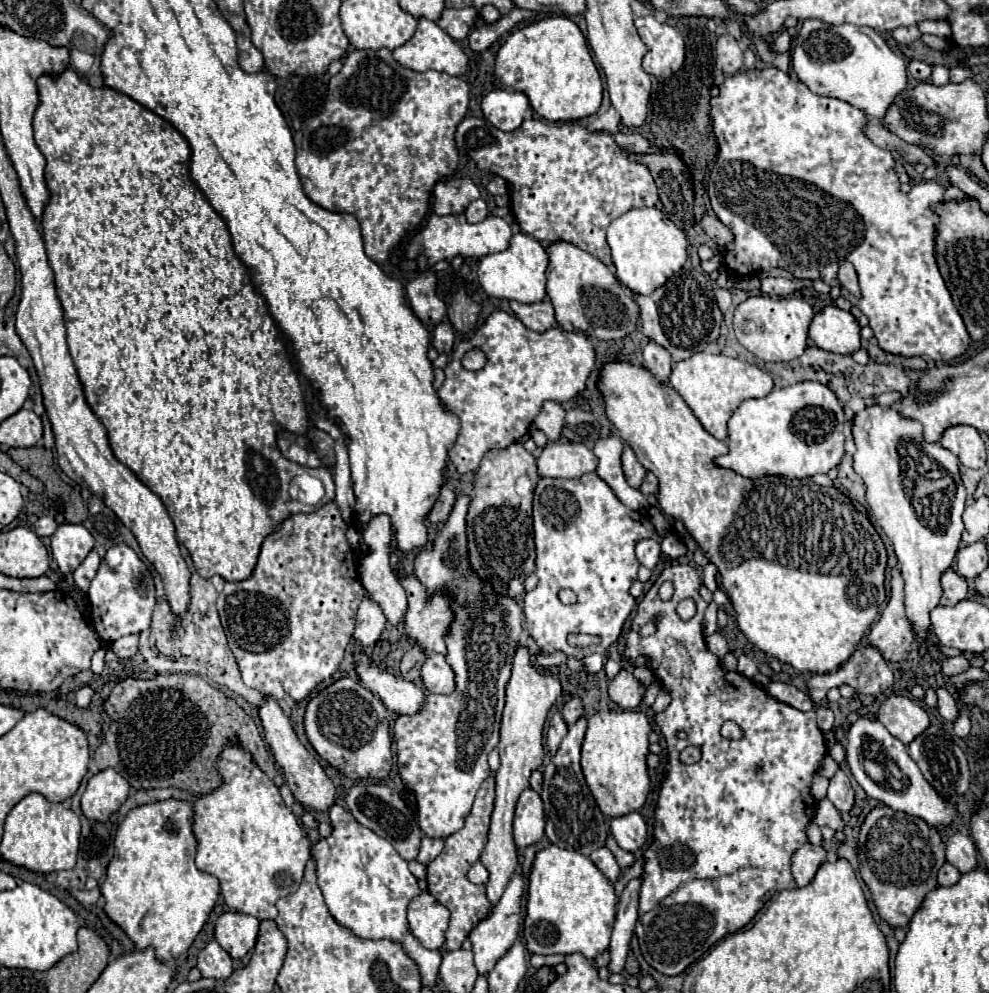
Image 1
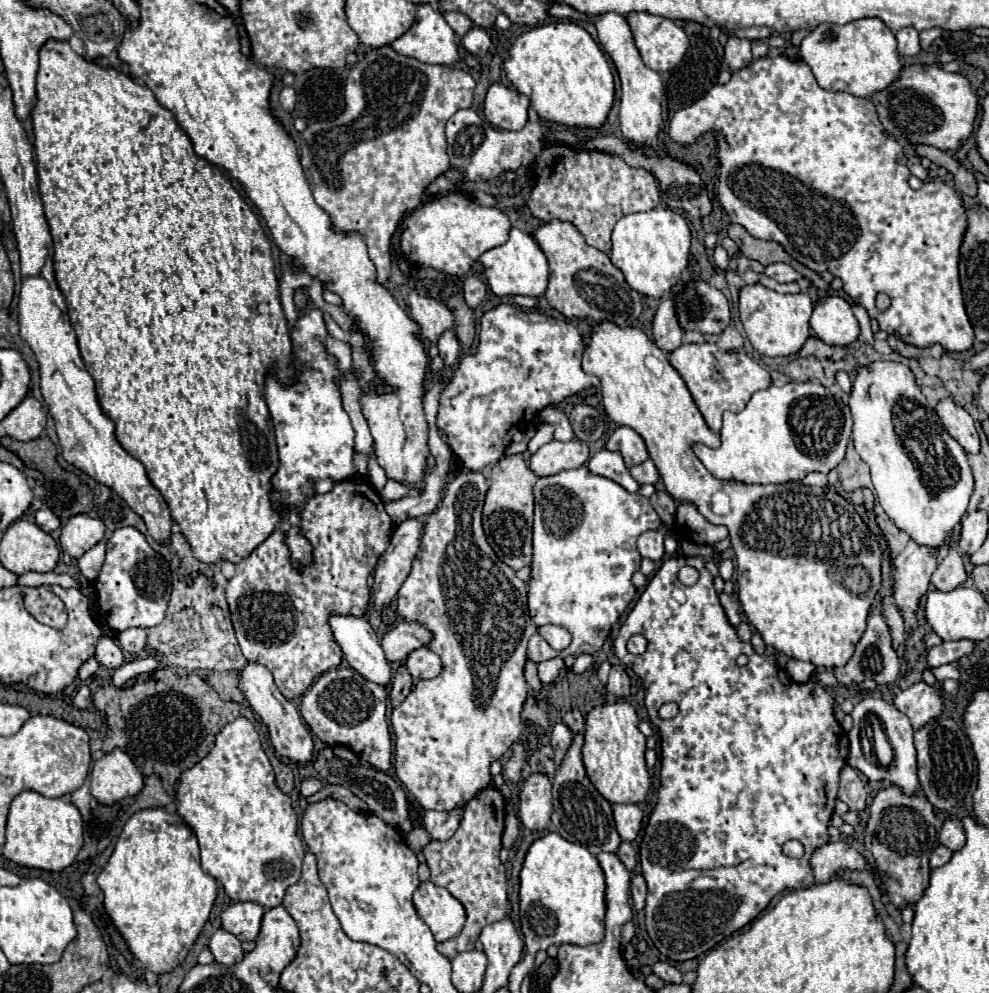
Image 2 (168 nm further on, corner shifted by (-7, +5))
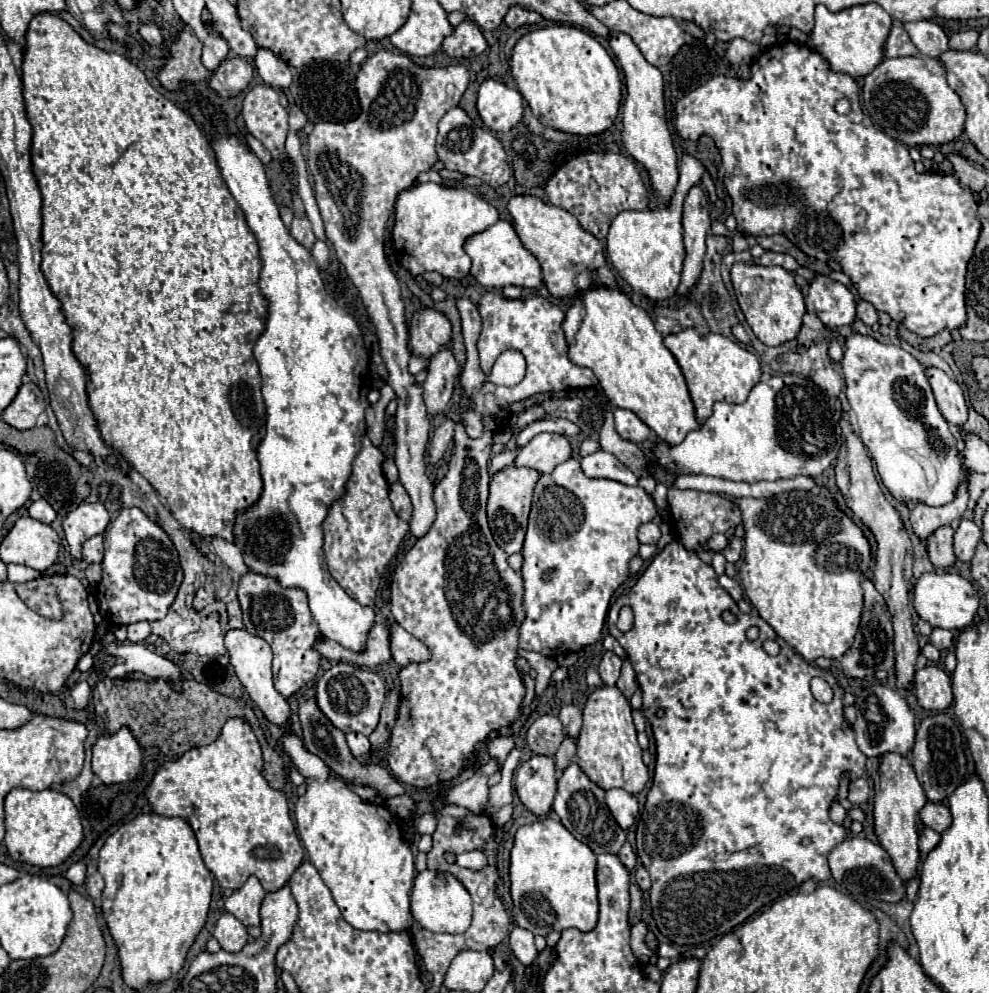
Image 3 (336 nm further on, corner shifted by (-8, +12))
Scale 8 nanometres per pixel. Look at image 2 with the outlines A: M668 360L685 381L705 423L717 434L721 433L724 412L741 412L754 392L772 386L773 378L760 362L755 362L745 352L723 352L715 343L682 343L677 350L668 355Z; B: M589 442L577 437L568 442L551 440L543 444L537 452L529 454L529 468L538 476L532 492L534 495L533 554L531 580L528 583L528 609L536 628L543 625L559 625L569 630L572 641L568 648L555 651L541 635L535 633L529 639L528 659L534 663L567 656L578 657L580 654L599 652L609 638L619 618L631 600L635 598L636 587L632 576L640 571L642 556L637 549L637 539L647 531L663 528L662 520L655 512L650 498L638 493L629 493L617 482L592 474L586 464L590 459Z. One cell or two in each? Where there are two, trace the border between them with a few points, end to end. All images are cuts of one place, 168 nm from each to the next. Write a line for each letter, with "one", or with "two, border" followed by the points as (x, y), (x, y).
A: one
B: two, border (585, 467), (579, 466), (564, 469), (551, 475), (538, 477)

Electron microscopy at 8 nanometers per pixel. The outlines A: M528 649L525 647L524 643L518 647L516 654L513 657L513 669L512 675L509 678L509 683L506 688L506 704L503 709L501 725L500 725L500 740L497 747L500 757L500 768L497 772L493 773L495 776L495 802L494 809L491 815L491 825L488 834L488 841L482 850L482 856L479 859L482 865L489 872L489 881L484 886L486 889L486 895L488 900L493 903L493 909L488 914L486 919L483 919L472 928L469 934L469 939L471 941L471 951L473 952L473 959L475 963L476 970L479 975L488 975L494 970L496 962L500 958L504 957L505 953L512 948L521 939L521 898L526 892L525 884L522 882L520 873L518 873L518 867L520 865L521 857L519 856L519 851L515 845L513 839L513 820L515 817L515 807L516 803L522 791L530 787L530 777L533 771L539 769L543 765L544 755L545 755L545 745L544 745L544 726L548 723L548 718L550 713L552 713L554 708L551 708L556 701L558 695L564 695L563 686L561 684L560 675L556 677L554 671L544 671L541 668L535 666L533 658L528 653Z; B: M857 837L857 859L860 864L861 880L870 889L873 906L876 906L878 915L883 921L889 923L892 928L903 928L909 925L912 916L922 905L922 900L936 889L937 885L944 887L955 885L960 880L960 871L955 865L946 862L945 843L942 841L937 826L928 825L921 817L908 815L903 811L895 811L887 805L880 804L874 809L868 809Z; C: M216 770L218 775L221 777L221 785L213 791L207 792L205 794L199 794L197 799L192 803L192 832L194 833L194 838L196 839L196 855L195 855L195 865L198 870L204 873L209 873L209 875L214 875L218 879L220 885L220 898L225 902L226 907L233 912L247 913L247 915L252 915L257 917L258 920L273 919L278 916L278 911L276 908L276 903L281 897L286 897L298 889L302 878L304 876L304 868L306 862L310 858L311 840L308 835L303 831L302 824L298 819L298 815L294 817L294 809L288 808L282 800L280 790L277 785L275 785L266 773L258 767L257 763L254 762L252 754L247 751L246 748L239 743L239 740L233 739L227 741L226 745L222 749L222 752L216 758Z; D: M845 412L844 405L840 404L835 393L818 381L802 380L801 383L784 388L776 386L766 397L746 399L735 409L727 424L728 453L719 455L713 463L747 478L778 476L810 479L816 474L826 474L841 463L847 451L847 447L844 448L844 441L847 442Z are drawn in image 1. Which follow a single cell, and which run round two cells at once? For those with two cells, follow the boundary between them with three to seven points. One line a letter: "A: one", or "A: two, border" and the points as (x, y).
A: two, border (517, 872), (509, 879), (505, 889), (494, 904)
B: two, border (945, 862), (935, 874), (938, 884)
C: one
D: one

